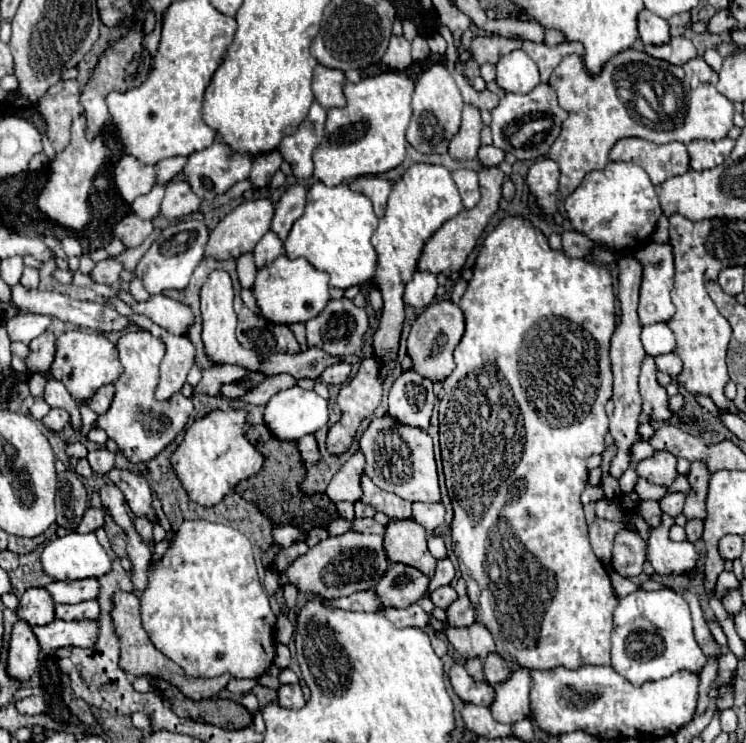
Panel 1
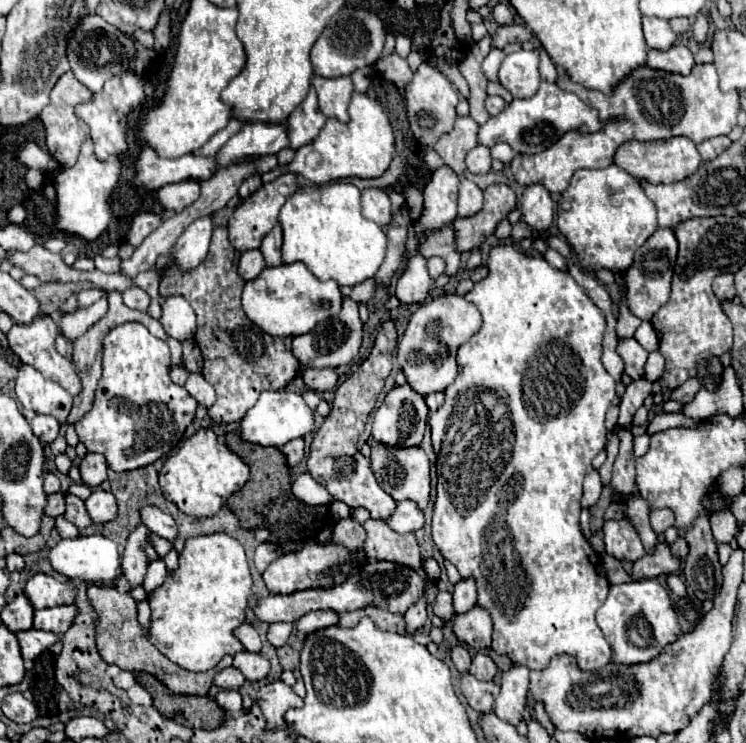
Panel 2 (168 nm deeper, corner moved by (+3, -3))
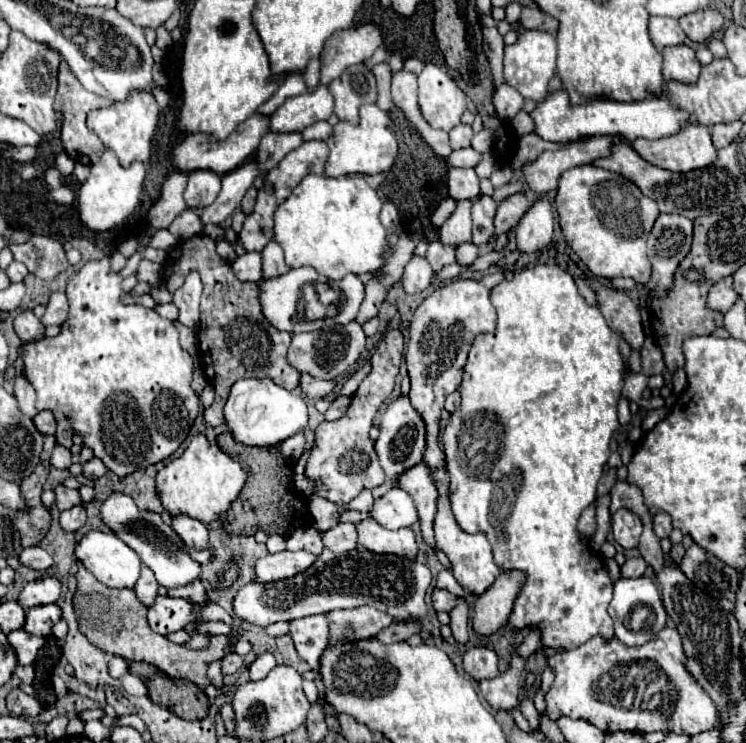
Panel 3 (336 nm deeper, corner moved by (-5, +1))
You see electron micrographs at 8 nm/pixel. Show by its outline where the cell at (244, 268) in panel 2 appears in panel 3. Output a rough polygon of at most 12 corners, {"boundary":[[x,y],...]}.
{"boundary":[[246,252],[232,262],[242,282],[262,280],[262,256]]}

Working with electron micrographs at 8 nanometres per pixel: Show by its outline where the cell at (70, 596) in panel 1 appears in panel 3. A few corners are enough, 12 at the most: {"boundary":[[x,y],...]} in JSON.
{"boundary":[[54,576],[28,582],[18,596],[24,610],[52,604],[62,584]]}

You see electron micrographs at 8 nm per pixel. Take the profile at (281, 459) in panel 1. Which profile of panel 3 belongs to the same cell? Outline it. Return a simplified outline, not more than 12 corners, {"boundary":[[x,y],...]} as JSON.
{"boundary":[[244,446],[222,452],[248,472],[222,518],[230,534],[290,536],[308,520],[286,488],[292,464],[276,448]]}

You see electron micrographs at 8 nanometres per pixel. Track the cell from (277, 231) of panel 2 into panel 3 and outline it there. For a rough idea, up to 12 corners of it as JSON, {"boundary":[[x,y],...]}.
{"boundary":[[270,240],[262,250],[262,278],[290,270],[282,248]]}

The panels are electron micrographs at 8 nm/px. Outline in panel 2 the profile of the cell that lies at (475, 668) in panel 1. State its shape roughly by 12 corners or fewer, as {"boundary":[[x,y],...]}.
{"boundary":[[464,646],[452,648],[452,662],[464,674],[472,656]]}

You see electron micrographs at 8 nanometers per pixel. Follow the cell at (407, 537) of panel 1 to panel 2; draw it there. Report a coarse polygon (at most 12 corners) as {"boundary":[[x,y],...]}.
{"boundary":[[386,520],[364,522],[364,550],[388,560],[422,572],[414,534],[390,530]]}

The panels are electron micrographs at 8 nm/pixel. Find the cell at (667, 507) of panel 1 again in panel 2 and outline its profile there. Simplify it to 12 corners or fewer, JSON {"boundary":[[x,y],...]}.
{"boundary":[[670,508],[650,512],[654,532],[674,526],[676,516]]}

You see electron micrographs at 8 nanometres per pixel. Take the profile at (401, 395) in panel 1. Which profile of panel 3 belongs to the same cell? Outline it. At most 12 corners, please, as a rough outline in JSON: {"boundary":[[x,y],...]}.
{"boundary":[[408,396],[382,416],[376,454],[386,482],[373,498],[398,486],[422,462],[426,426]]}

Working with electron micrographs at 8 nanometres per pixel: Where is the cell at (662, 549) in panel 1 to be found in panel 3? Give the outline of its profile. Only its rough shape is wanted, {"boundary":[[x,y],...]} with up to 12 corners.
{"boundary":[[628,558],[620,568],[624,578],[638,578],[646,570],[642,558]]}

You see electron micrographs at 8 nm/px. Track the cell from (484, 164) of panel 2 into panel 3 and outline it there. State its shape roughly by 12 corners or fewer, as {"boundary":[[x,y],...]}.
{"boundary":[[474,148],[454,150],[448,164],[456,168],[474,168],[480,154]]}

